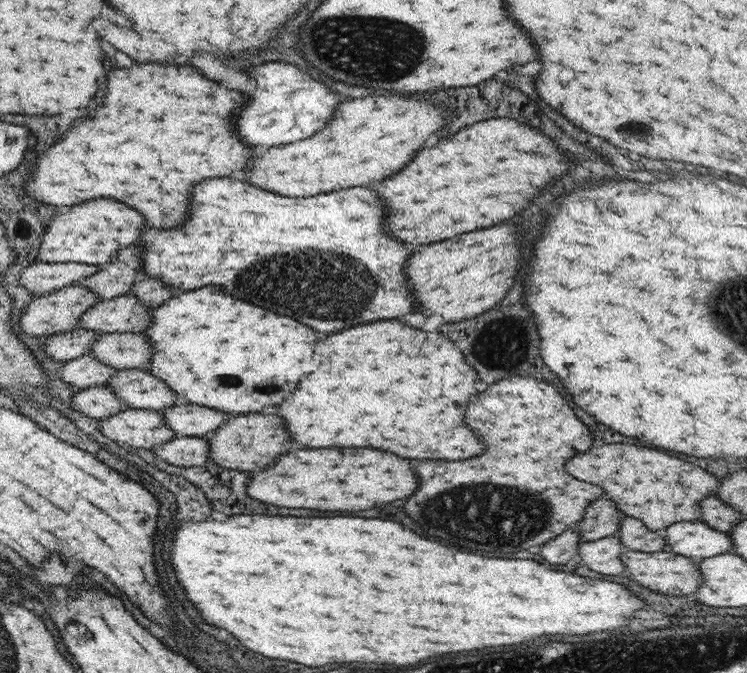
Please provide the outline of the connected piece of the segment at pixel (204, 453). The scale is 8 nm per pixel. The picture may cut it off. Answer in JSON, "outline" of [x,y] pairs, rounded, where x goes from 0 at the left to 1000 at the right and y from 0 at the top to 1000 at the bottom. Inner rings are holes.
{"outline":[[[234,648],[202,667],[210,681],[229,692],[278,692],[278,657],[266,649]]]}

